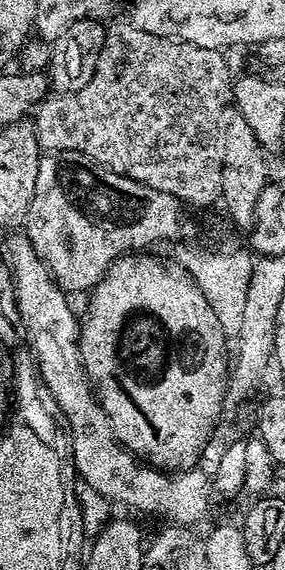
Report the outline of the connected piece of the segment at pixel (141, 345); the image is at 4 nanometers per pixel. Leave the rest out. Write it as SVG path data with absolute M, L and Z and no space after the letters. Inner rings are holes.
M146 251L127 253L125 257L118 257L108 267L108 271L98 280L89 294L90 302L86 305L86 314L81 314L79 331L79 349L90 380L96 383L96 394L101 402L103 411L111 421L112 431L123 448L141 459L147 466L163 471L179 471L193 469L199 464L202 452L218 425L218 416L224 413L225 395L228 378L228 359L226 363L226 342L228 336L221 329L220 322L216 319L215 312L208 305L203 291L193 278L181 267L173 269L162 261L157 261Z

